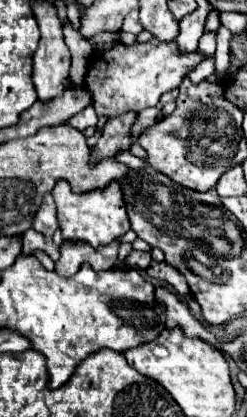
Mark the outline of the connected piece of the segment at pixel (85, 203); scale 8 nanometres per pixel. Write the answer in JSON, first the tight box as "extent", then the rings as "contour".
{"extent":[52,180,130,248],"contour":[[[58,180],[52,190],[52,198],[56,202],[58,224],[60,224],[64,240],[80,240],[96,248],[100,244],[110,244],[112,240],[120,238],[130,228],[130,222],[126,218],[126,204],[122,198],[122,188],[118,182],[110,182],[102,190],[76,194],[72,192],[66,180]]]}

